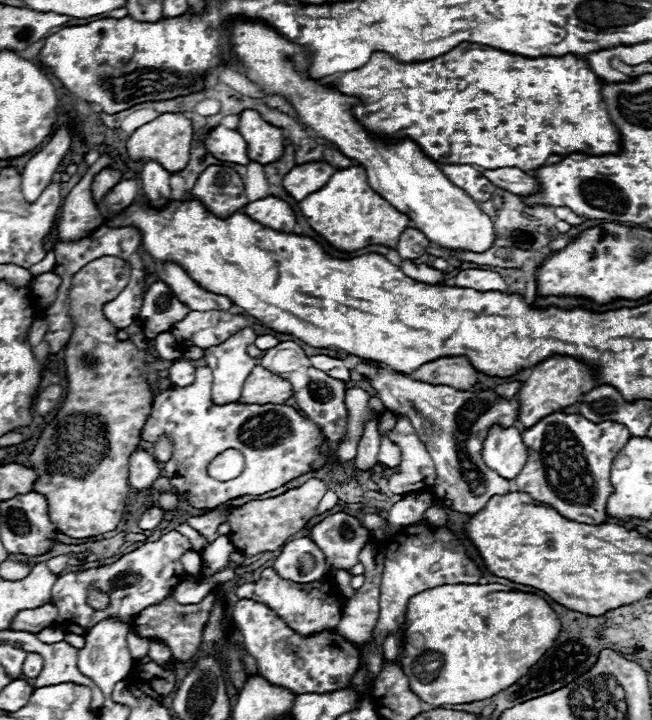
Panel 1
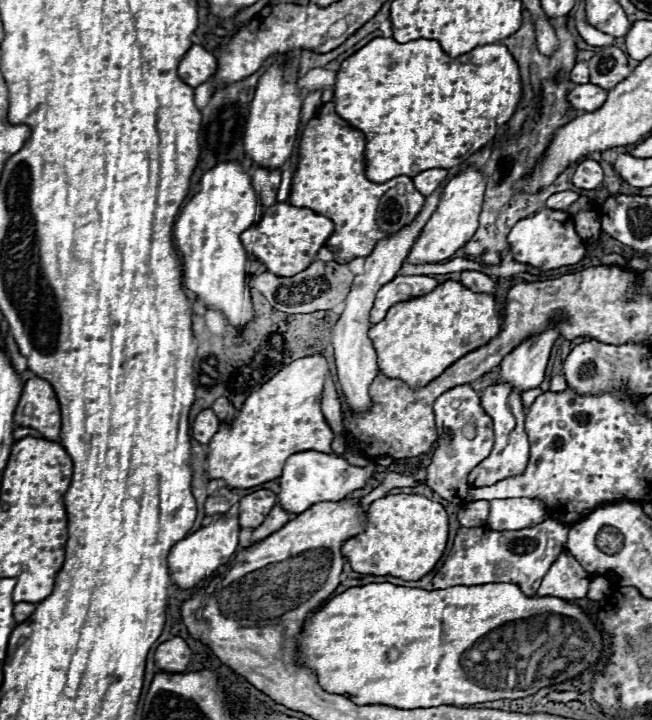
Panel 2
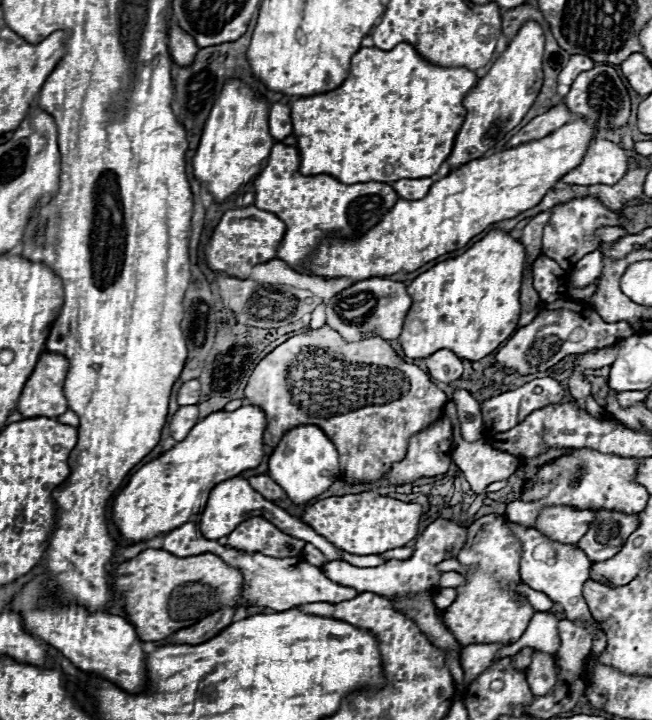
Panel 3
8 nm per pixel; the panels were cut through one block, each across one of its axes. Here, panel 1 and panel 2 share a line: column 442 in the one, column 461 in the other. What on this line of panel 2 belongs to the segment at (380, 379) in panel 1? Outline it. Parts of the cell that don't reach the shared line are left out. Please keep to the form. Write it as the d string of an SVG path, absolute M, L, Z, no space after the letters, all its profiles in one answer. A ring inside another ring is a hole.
M468 384L444 392L434 402L434 414L436 414L438 440L432 452L432 460L428 464L426 486L432 488L440 498L464 506L468 502L474 502L470 498L472 486L468 484L468 474L474 466L478 466L482 460L488 458L493 448L492 419L482 410L480 396Z

